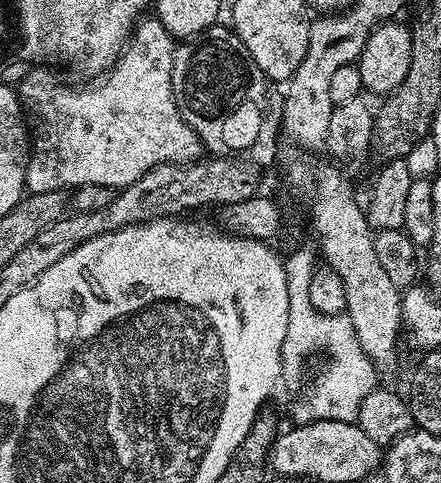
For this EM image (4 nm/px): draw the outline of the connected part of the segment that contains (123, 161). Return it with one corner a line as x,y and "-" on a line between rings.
157,17
140,18
135,25
135,30
130,39
127,41
123,54
119,60
111,66
111,70
103,72
101,77
92,78
83,88
79,87
62,87
59,83
53,83
45,88
41,83
34,83
33,80
27,79
23,85
19,85
17,94
19,102
22,103
26,118
29,120
29,138
31,140
31,155
27,159
27,176
25,177
25,188
30,194
49,193
50,191
62,191
64,189
74,189
81,185
109,185
116,189
122,189
133,185
137,177
141,177
149,169
153,169
162,163
194,163
196,159
204,154
205,148
202,141
197,137
197,133
192,127
183,120
181,113
175,104
175,98
171,90
173,81
171,80
171,70
173,69
173,57
175,56
176,40
161,25

